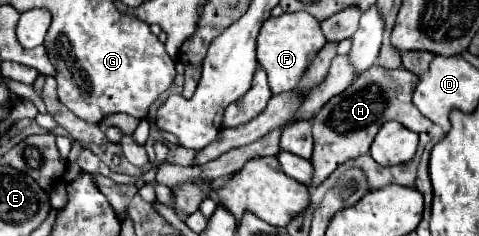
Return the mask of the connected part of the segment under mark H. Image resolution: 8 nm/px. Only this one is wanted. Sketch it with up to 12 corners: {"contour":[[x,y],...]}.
{"contour":[[374,64],[312,120],[314,180],[364,156],[384,122],[432,122],[418,76]]}

